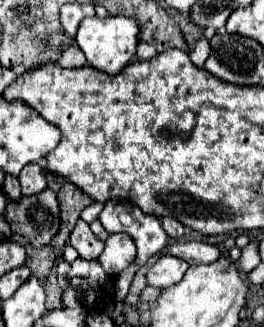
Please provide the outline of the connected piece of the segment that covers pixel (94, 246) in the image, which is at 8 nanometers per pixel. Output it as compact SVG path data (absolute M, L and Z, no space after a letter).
M82 220L76 224L76 230L72 230L72 234L70 234L70 246L74 246L78 256L84 258L84 260L94 260L104 250L104 242L98 240L92 234L90 226L86 222L82 222Z

